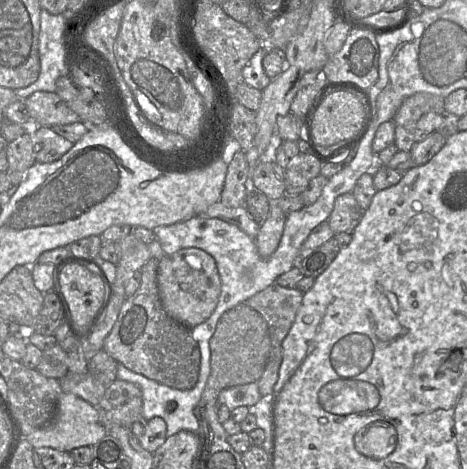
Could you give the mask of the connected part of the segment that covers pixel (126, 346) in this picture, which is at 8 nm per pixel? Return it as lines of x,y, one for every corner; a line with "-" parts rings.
151,257
142,267
141,284
132,296
125,299
117,321
104,341
103,350
135,373
174,389
189,390
196,385
198,380
200,348
192,336
191,328
171,318
161,304
157,282
159,261

